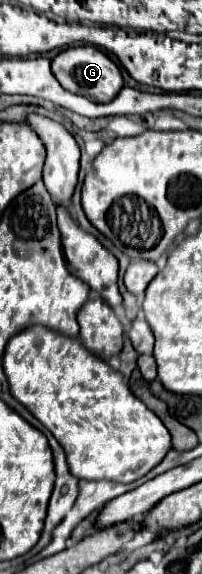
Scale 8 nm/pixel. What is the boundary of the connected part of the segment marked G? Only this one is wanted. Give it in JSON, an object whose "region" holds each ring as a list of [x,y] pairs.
{"region":[[[89,44],[73,46],[73,48],[59,52],[51,60],[51,68],[53,68],[55,78],[59,80],[59,84],[65,90],[69,90],[73,94],[81,94],[93,102],[109,102],[123,88],[123,76],[121,76],[121,70],[117,68],[117,64],[105,52],[101,52],[99,48],[89,46]]]}

